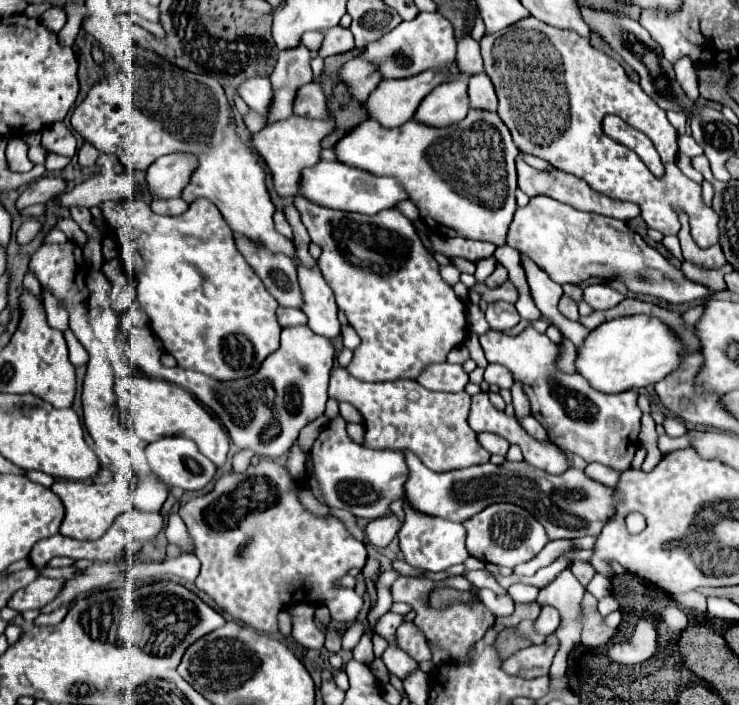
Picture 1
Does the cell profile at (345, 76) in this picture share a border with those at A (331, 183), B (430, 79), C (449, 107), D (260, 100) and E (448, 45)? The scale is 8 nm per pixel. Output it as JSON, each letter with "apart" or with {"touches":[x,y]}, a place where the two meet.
{"A":"apart","B":{"touches":[372,91]},"C":"apart","D":"apart","E":{"touches":[373,65]}}

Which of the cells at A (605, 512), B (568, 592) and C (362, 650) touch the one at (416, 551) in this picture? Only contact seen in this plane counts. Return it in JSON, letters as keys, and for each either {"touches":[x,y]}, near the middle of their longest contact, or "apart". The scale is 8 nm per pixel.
{"A":{"touches":[428,513]},"B":"apart","C":"apart"}

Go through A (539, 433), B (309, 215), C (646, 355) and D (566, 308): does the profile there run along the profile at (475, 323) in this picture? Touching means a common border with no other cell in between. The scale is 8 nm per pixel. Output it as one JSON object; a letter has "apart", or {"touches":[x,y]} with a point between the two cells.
{"A":{"touches":[541,425]},"B":{"touches":[466,318]},"C":{"touches":[604,392]},"D":"apart"}

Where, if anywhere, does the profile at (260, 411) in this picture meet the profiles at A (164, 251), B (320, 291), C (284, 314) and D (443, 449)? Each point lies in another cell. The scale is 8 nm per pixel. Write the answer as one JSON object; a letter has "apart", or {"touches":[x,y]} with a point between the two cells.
{"A":{"touches":[233,378]},"B":{"touches":[316,332]},"C":{"touches":[294,325]},"D":{"touches":[328,383]}}

